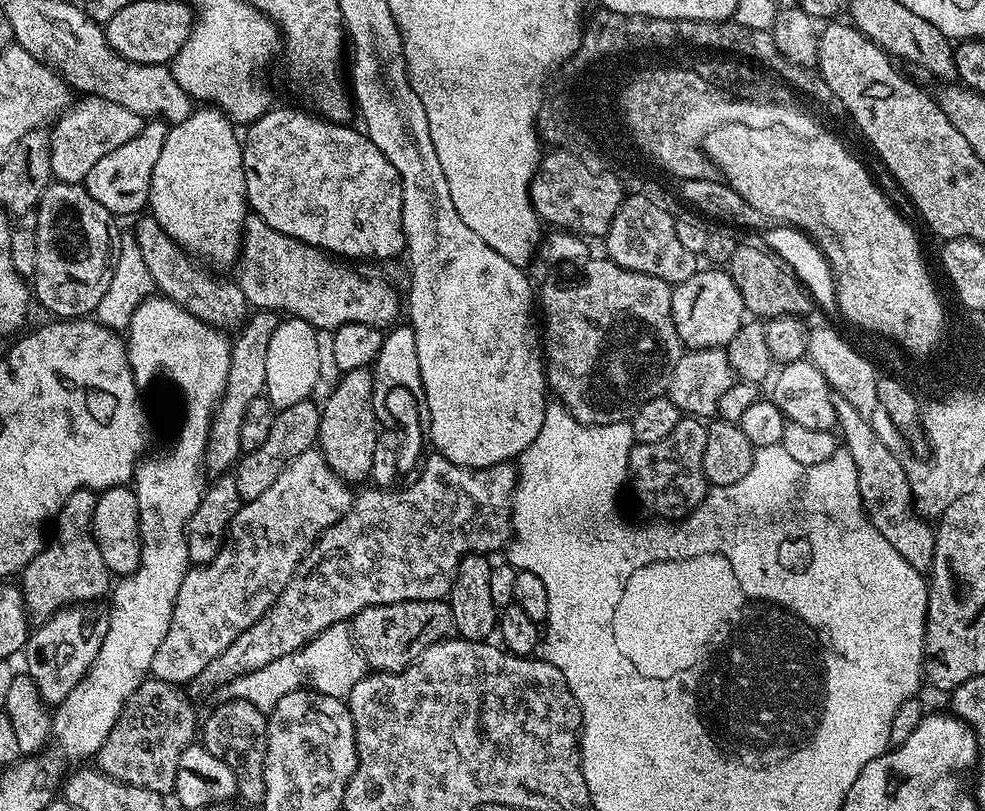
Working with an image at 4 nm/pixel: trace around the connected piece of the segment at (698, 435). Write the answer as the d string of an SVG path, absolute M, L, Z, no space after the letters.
M682 418L662 442L633 443L626 461L626 480L632 484L636 500L664 522L679 522L704 501L710 485L702 470L702 453L706 450L705 421Z

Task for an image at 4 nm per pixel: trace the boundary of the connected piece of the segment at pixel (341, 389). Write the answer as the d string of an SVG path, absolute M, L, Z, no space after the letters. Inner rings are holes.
M359 368L343 373L339 379L324 404L322 400L318 450L340 480L349 486L356 486L359 480L367 481L371 477L374 442L378 435L378 417L372 401L372 374L368 368Z

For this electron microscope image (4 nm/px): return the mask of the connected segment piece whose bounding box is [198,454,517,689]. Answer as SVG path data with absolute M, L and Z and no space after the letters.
M432 454L432 457L425 462L420 477L409 488L400 486L395 490L385 490L375 486L368 486L365 492L357 491L352 505L348 507L344 517L338 522L334 522L334 526L330 526L325 530L318 537L316 543L312 545L312 549L300 560L296 572L290 578L290 582L286 582L282 594L270 605L266 615L258 618L258 622L254 622L254 626L250 626L250 630L238 634L238 638L234 638L234 642L230 642L230 646L226 646L226 650L222 650L222 654L218 654L218 658L210 661L206 666L206 670L202 670L202 674L198 678L198 684L201 684L204 688L221 687L220 689L223 689L240 676L250 674L254 670L262 670L262 666L270 666L270 662L278 662L278 658L295 657L304 645L310 643L318 634L322 634L322 630L326 630L335 624L351 621L353 616L357 616L362 610L369 608L371 604L393 604L403 600L444 600L452 590L452 579L458 570L458 562L462 562L464 556L469 554L493 554L492 552L498 551L499 548L500 551L507 549L513 534L512 495L516 493L516 474L517 469L511 463L495 464L489 468L467 468L450 462L444 456Z

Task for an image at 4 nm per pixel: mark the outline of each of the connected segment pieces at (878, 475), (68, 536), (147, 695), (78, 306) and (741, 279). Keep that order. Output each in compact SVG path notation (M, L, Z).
M833 395L832 401L839 439L850 458L854 458L854 466L858 470L858 490L864 503L864 513L878 534L882 534L882 538L886 538L886 542L890 542L890 546L894 546L894 550L910 562L910 566L917 568L921 574L927 573L935 557L936 530L916 510L905 465L900 465L899 458L895 456L897 453L888 448L878 434L874 434L874 426L870 426L870 422L866 422L866 418L862 418L862 414L846 402L846 398Z
M79 488L74 494L70 494L70 498L66 498L66 502L62 502L60 513L56 515L54 521L54 528L56 527L56 537L51 537L50 542L45 543L44 547L40 549L40 553L36 555L31 562L24 567L24 571L19 573L18 587L20 592L24 595L24 609L28 611L28 619L33 625L45 624L55 612L59 612L61 608L71 608L73 604L82 604L85 602L100 602L100 599L109 595L110 589L114 584L113 573L109 572L106 562L102 562L102 550L98 550L98 542L92 536L92 511L96 505L97 493L90 488Z
M155 678L143 680L122 706L114 730L110 730L106 742L97 750L95 767L120 784L161 794L175 793L178 762L198 736L196 708L180 692L183 691L175 684Z
M53 182L42 194L34 209L38 218L38 270L34 277L34 300L56 318L88 318L95 313L102 294L109 289L114 275L120 241L116 234L117 217L106 210L106 206L94 202L83 184Z
M737 243L734 258L726 266L734 286L738 286L738 294L742 294L745 309L756 318L807 317L807 312L814 308L814 301L804 283L797 278L787 262L778 258L778 254L774 254L759 243L756 244Z

